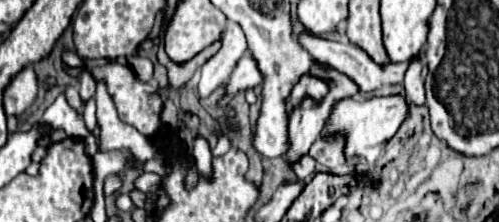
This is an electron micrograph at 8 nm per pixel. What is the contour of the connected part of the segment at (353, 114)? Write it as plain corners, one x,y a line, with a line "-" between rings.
393,95
393,97
371,97
365,101
353,101
353,99
341,99
333,105
333,111
323,127
323,139
343,139
343,151
345,155
364,157
374,162
377,160
377,148
382,149
382,143
389,141
403,119
407,117
407,101
405,95

